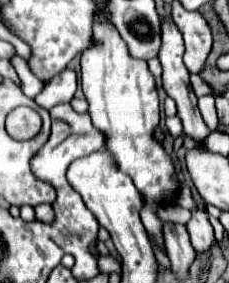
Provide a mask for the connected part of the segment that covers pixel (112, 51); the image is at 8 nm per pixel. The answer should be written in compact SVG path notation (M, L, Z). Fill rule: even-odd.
M96 23L94 39L100 45L82 53L82 91L88 101L88 113L94 127L106 133L106 149L114 155L120 171L132 177L138 191L144 195L146 205L142 209L142 223L146 231L162 245L162 221L156 217L156 207L168 193L178 191L178 183L172 181L174 165L164 147L154 141L152 131L158 127L158 91L154 77L148 71L146 61L132 59L126 43L114 31L112 23Z

